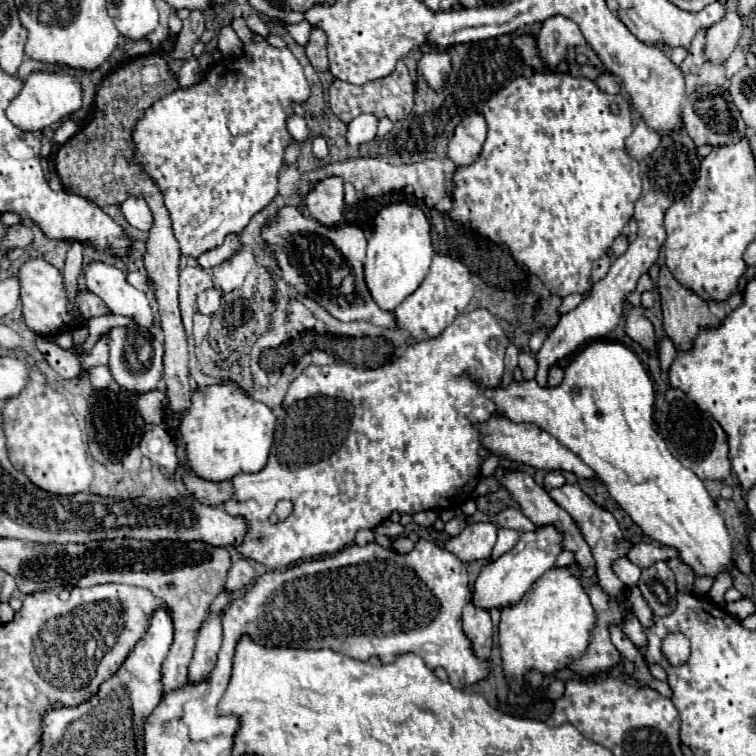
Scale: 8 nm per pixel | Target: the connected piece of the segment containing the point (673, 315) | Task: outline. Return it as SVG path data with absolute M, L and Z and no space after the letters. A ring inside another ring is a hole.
M669 274L669 278L663 278L657 282L659 294L661 294L661 306L663 306L663 326L665 334L675 342L677 348L687 350L693 344L693 338L697 336L699 328L711 328L721 324L721 320L735 310L741 304L741 294L733 294L731 298L723 302L713 302L713 300L703 300L699 294L693 290L681 290L681 284Z

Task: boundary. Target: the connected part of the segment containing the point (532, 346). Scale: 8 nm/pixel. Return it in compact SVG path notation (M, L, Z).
M541 328L538 332L532 334L528 344L529 350L533 353L537 353L543 345L543 342L547 338L548 334L549 332L546 328Z

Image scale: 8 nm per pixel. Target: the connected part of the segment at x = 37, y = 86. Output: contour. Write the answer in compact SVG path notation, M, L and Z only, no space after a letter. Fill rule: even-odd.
M33 72L27 82L23 84L19 96L9 104L7 118L25 132L39 132L57 120L77 112L81 108L81 88L79 84L65 74L47 74L47 72Z

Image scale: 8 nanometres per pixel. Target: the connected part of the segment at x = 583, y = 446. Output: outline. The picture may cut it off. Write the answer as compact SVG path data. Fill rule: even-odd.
M595 342L595 344L585 346L585 348L581 350L581 354L577 354L575 360L565 368L565 378L563 378L563 382L561 382L557 388L541 388L541 386L537 386L535 380L525 380L525 382L521 382L521 384L513 382L513 384L511 384L509 388L505 388L505 390L503 390L503 388L487 390L487 396L497 404L497 408L499 408L511 422L517 422L517 424L519 424L519 422L537 424L539 428L543 428L543 430L547 430L549 434L553 434L553 436L555 436L563 446L567 446L571 452L575 452L587 466L591 466L591 468L597 472L597 476L601 478L601 482L609 488L609 494L613 496L613 500L631 516L631 520L633 520L647 536L651 536L651 538L657 540L659 544L675 548L675 550L679 552L679 558L681 558L687 566L691 566L691 570L695 572L695 576L709 576L709 578L715 580L721 572L733 572L733 570L735 570L733 548L731 548L731 536L729 536L727 524L725 524L723 516L719 514L719 510L717 510L713 498L709 496L705 484L703 484L689 468L685 468L685 466L667 450L665 440L655 432L655 428L653 428L653 402L655 402L653 384L651 384L651 380L649 380L645 368L643 368L643 364L639 362L639 358L637 358L627 346L623 346L623 344L613 344L613 342Z

